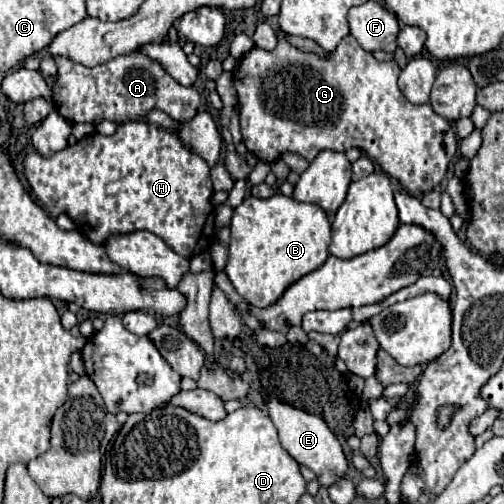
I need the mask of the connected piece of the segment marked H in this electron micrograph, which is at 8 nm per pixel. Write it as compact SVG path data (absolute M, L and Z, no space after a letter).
M149 121L121 123L111 137L91 133L51 157L29 153L25 157L25 179L29 181L31 191L39 199L41 207L53 219L63 213L69 215L77 229L97 245L103 245L111 233L145 229L161 237L177 255L191 259L205 253L217 237L209 165L199 155L185 149L173 131L161 129Z

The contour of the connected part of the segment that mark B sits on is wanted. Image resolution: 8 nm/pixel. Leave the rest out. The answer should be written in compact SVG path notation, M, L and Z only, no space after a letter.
M281 193L269 197L269 199L257 199L247 197L239 207L233 211L231 219L231 243L229 243L229 259L225 273L229 281L233 283L235 291L251 305L265 309L281 299L285 289L305 277L307 273L317 271L327 255L329 255L329 241L331 241L331 225L327 219L327 213L311 203L297 203L291 197L285 197Z

